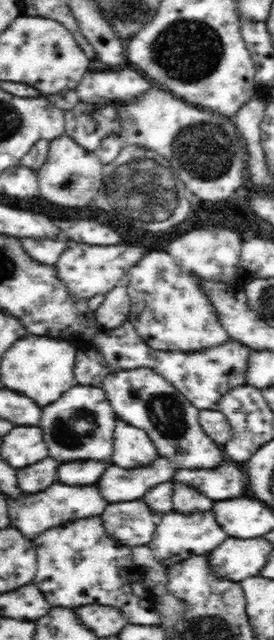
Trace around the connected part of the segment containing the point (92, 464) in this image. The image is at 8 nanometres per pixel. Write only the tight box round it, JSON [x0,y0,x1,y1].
[56,460,109,486]

